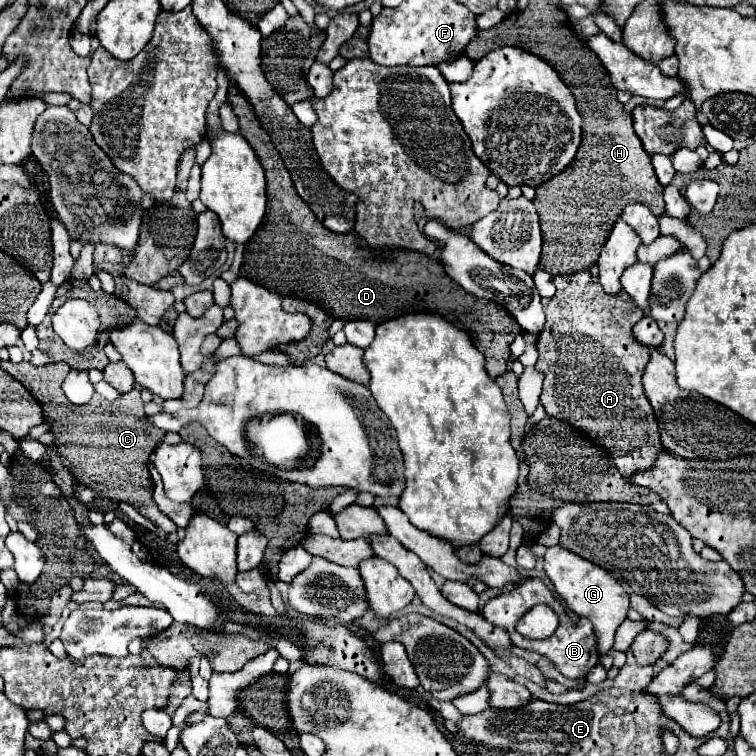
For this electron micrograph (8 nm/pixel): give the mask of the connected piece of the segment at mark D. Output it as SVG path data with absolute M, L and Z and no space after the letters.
M230 84L228 90L228 102L234 108L234 114L238 116L240 134L248 140L248 144L254 148L264 172L266 172L266 194L268 194L268 210L264 216L264 222L256 230L256 234L246 242L244 250L244 262L240 268L240 276L276 292L278 296L290 296L290 298L304 298L314 304L318 304L322 310L326 310L332 318L340 320L370 320L374 324L382 324L386 320L412 314L412 312L430 312L440 314L456 328L470 334L474 346L484 354L486 358L486 372L492 378L502 376L506 372L508 360L510 360L510 344L520 334L520 326L496 302L476 298L462 290L454 280L450 280L442 268L442 264L426 254L418 254L404 248L372 248L362 238L358 238L354 232L350 234L334 234L328 228L324 228L306 202L296 194L290 174L284 168L284 162L274 148L270 136L266 130L262 130L258 118L254 116L254 110L250 108L248 100L238 92L234 84Z

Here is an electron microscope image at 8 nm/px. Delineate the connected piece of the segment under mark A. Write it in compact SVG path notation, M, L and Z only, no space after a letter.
M588 270L574 274L554 276L556 294L544 298L542 306L546 312L546 324L538 334L538 362L536 368L544 372L544 388L540 394L540 404L548 416L566 420L586 432L598 446L606 448L614 458L614 464L626 480L636 470L650 468L658 450L662 450L658 424L654 412L642 390L642 372L650 358L650 348L642 346L632 336L632 326L642 320L644 312L634 304L632 296L620 290L618 294L606 294L600 282L592 280Z

